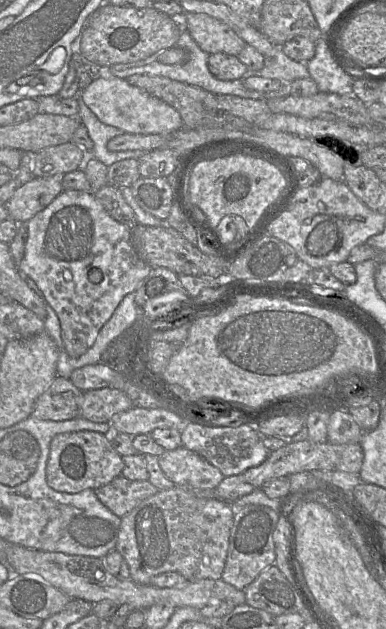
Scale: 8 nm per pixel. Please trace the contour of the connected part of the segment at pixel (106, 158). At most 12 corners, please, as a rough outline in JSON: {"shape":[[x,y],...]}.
{"shape":[[77,95],[77,117],[94,148],[92,156],[107,167],[144,152],[112,152],[107,143],[124,132],[101,122]]}

